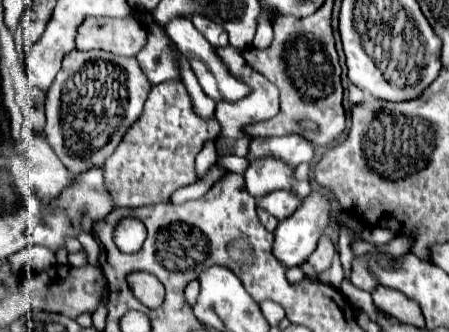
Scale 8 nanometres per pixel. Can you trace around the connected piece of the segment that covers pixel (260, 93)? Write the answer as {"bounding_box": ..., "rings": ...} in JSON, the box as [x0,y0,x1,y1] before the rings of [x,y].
{"bounding_box":[216,47,278,157],"rings":[[[224,47],[224,49],[218,49],[220,57],[224,57],[224,61],[228,63],[228,69],[232,69],[232,75],[234,77],[240,77],[240,81],[244,83],[250,83],[252,87],[252,93],[236,103],[228,103],[228,101],[220,101],[216,105],[216,119],[220,123],[220,135],[216,139],[216,149],[218,153],[242,153],[242,157],[246,157],[248,153],[248,147],[250,147],[250,141],[252,137],[244,131],[246,125],[252,125],[252,123],[260,123],[260,121],[266,121],[266,119],[272,119],[276,113],[278,113],[278,87],[274,83],[270,83],[262,73],[254,71],[246,59],[242,57],[242,49],[234,49],[234,47]]]}

